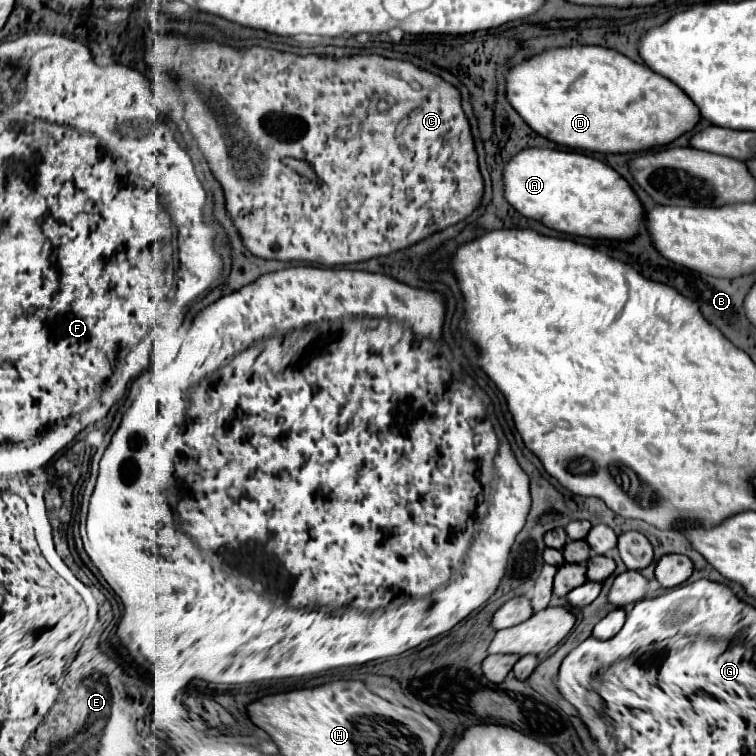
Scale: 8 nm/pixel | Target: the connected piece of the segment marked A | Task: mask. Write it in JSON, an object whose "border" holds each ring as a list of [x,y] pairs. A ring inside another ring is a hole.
{"border":[[[522,150],[504,166],[504,194],[522,216],[574,236],[632,242],[646,228],[646,210],[632,186],[608,164],[580,152]]]}

